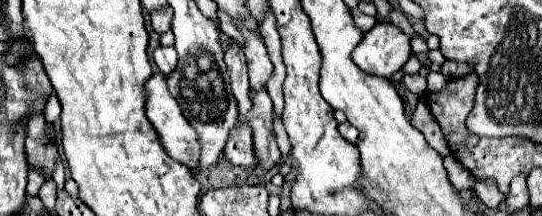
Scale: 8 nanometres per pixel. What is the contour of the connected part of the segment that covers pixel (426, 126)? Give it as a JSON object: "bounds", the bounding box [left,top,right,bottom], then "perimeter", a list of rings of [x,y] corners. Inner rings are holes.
{"bounds":[412,101,450,157],"perimeter":[[[424,101],[418,103],[418,107],[416,107],[414,115],[412,115],[412,125],[414,125],[418,131],[422,131],[422,135],[424,135],[426,141],[428,141],[428,145],[430,145],[432,149],[436,149],[442,157],[450,155],[450,149],[448,149],[448,145],[446,145],[446,139],[444,139],[444,135],[442,135],[442,129],[440,129],[440,125],[436,123],[436,119],[432,117],[432,113],[430,113],[430,109],[428,109],[428,105],[426,105]]]}

